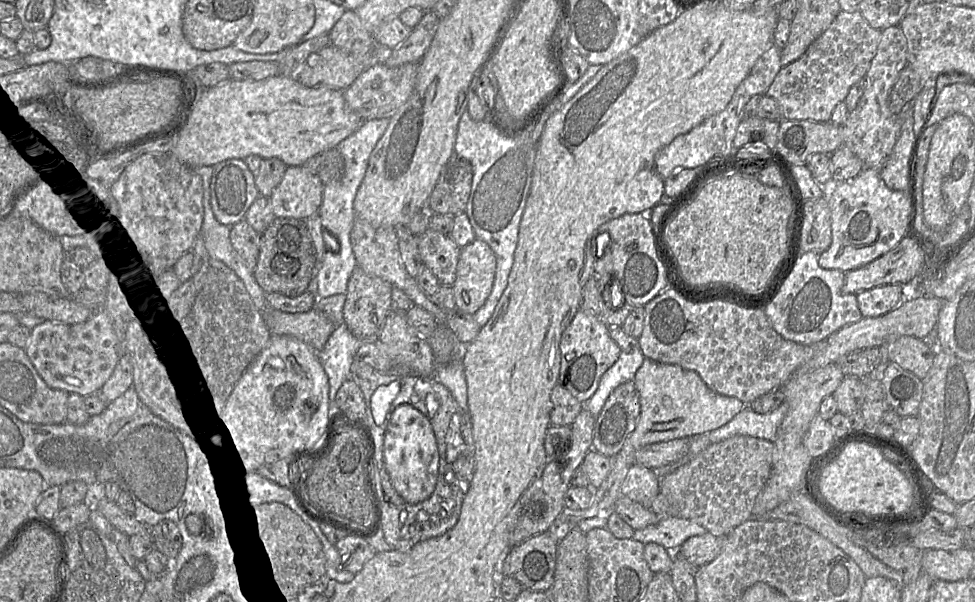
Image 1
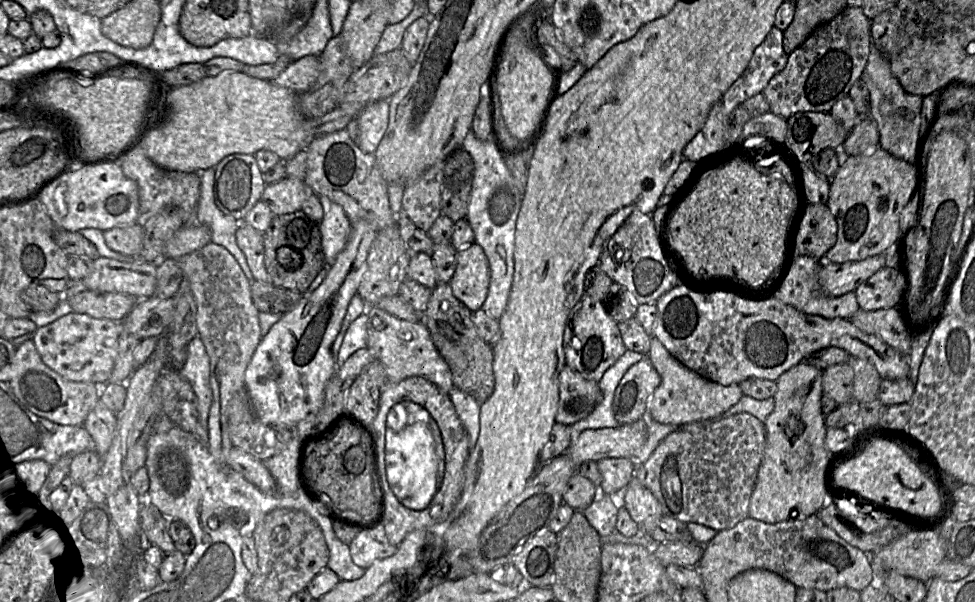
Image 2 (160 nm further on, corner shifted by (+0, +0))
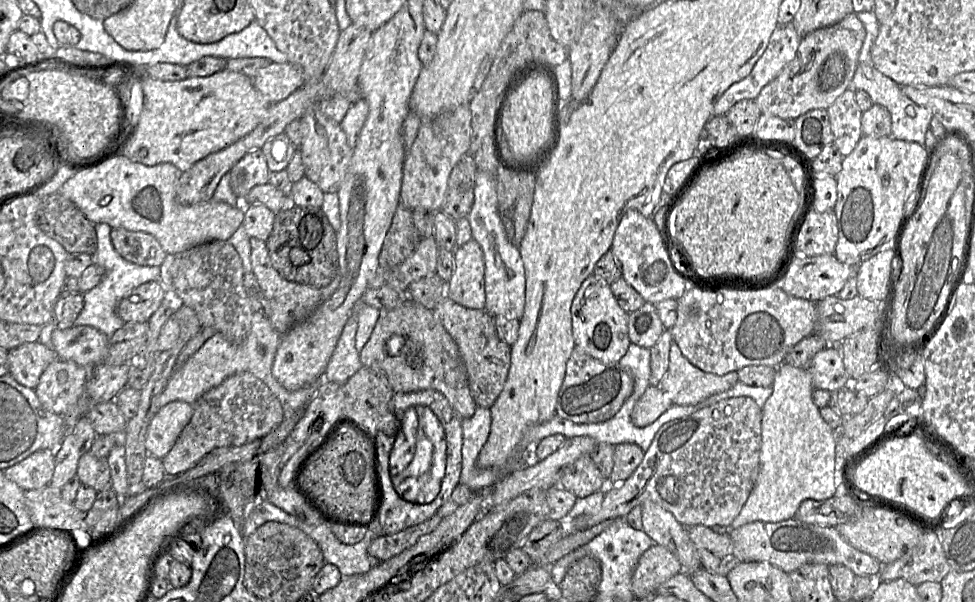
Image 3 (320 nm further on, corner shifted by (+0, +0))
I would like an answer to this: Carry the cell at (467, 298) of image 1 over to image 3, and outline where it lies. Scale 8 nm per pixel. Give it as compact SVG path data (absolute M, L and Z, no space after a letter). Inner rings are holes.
M473 238L454 250L454 271L446 284L446 296L466 308L485 309L484 254Z

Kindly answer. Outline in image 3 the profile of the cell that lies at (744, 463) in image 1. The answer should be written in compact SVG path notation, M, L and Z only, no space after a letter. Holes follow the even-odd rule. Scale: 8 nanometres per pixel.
M735 397L663 424L631 476L616 486L606 486L599 512L567 521L567 533L590 528L608 519L624 519L635 506L647 500L671 512L684 526L730 527L746 503L759 473L761 422L762 408L752 398Z

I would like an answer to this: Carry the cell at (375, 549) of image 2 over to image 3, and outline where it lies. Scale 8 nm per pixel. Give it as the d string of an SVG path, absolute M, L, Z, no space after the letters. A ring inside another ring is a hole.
M434 514L428 520L404 529L394 535L376 537L369 545L368 553L377 558L380 562L397 556L413 546L420 537L434 531L442 519L441 516Z

